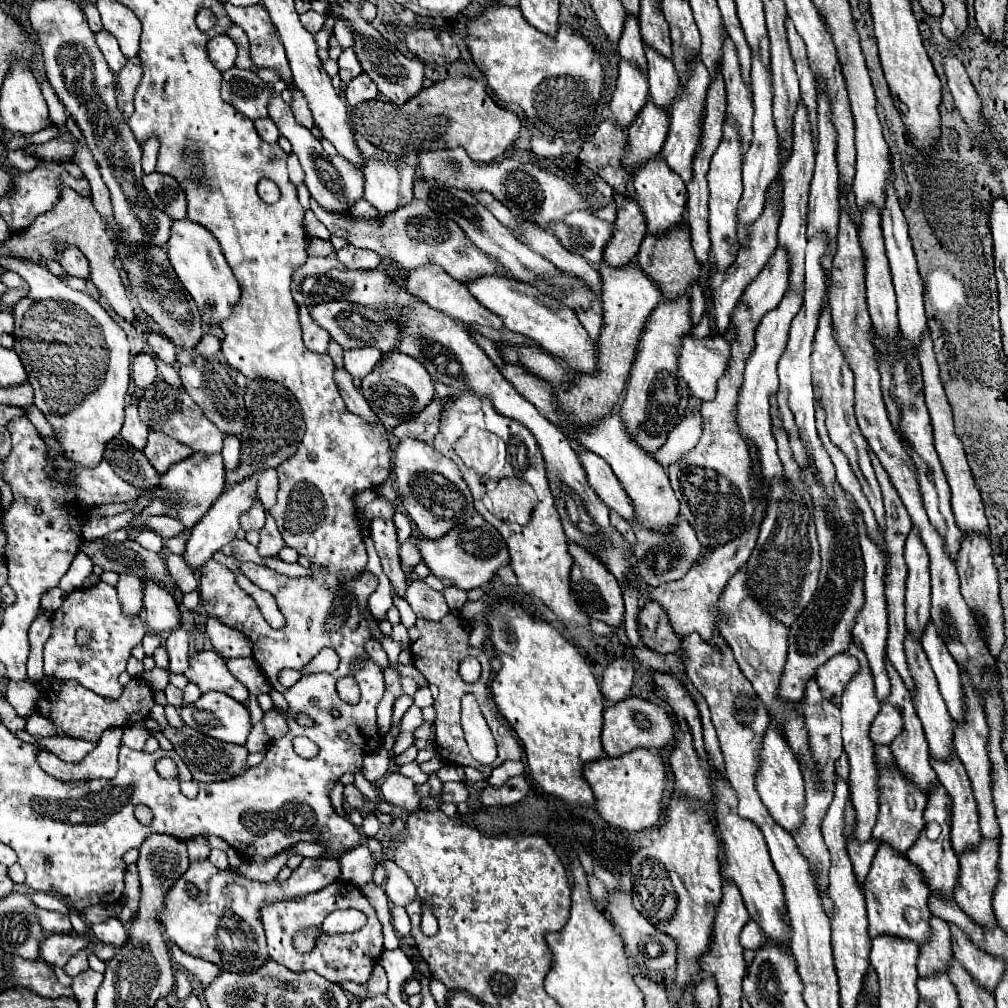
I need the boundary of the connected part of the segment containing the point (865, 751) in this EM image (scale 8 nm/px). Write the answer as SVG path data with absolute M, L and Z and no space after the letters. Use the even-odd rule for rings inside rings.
M854 639L846 651L846 655L852 655L858 659L860 669L858 675L854 675L854 679L850 679L850 683L846 685L846 691L842 695L842 739L844 739L844 751L848 753L848 761L850 761L850 791L852 791L852 803L856 809L856 839L858 841L868 841L872 837L872 829L876 825L876 817L878 817L878 775L876 775L876 763L874 763L874 745L870 743L868 737L868 729L870 723L874 721L874 717L880 711L880 703L874 695L874 679L870 675L870 667L866 663L866 655L862 655L862 649L856 647Z

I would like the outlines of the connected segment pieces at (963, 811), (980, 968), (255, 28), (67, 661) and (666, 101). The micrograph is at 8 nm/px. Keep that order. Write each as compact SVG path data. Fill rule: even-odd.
M958 755L950 759L950 763L938 763L938 759L930 761L932 769L938 775L938 781L948 789L952 797L952 845L960 855L966 847L976 847L982 839L978 827L978 811L972 795L970 779Z
M950 923L952 933L952 951L954 957L968 969L968 973L988 991L994 991L994 987L1000 983L1002 973L1006 969L1006 963L1002 959L994 959L994 955L986 955L980 947L974 947L958 927Z
M230 3L224 5L232 23L240 25L250 37L250 57L258 67L270 67L280 71L284 83L292 85L292 75L288 67L288 59L284 55L282 43L274 31L274 25L268 17L268 11L258 3L250 7L234 7Z
M100 581L96 587L76 589L70 595L66 595L64 603L54 611L52 635L50 635L50 639L46 641L46 647L44 647L44 675L60 679L60 681L76 681L82 687L98 693L100 697L118 699L122 695L122 685L118 683L118 675L122 671L126 671L130 651L132 651L132 647L142 643L142 637L144 637L142 619L136 617L136 615L124 615L122 613L122 607L120 607L118 597L116 597L116 587ZM78 629L90 631L90 643L86 647L80 647L76 643L76 631Z
M646 49L648 59L648 83L650 83L650 99L658 103L658 107L670 107L674 103L674 95L678 95L678 75L670 59L662 57L654 49Z

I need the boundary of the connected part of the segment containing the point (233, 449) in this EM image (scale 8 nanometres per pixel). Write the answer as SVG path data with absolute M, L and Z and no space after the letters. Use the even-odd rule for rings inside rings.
M224 435L224 447L222 447L222 457L224 457L224 467L234 469L238 465L240 457L240 439L236 435Z

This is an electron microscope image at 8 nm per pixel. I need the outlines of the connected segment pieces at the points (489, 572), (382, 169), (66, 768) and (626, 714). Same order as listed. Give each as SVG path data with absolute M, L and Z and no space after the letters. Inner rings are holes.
M478 513L468 521L466 527L450 529L444 535L444 539L420 539L418 549L420 549L422 561L428 565L432 575L436 575L438 579L444 579L448 585L454 585L464 591L486 585L494 577L498 567L502 567L510 561L508 549L502 543L502 535L490 523L486 523L482 519L482 515L478 515Z
M388 157L384 161L366 161L364 179L366 179L366 201L378 209L380 215L386 215L412 199L412 183L416 169L406 159Z
M122 729L104 731L98 745L80 763L64 763L50 751L38 753L40 767L54 779L60 781L92 781L92 779L112 779L118 765Z
M626 697L612 707L604 709L604 729L602 729L602 749L608 757L622 757L638 747L644 749L662 749L674 739L674 723L668 713L646 699Z

